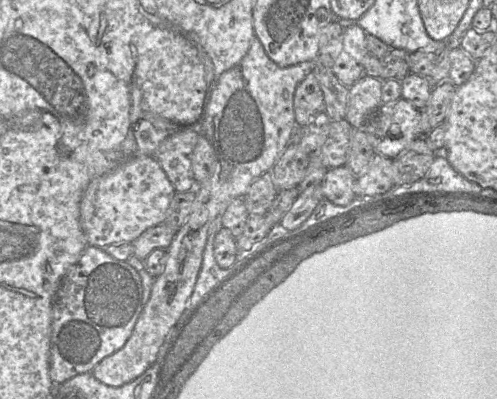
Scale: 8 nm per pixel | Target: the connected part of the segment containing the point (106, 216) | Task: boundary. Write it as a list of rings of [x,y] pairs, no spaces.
[[[154,156],[132,158],[94,179],[85,189],[79,205],[80,226],[87,245],[106,248],[115,243],[132,243],[145,230],[161,224],[176,191]]]

